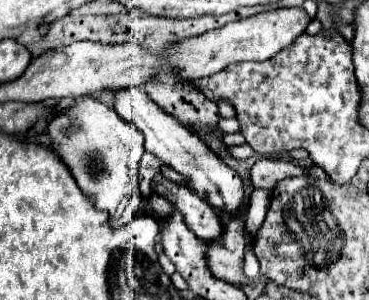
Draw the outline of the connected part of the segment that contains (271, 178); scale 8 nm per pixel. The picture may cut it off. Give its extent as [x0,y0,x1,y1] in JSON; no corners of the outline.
[252,158,307,190]

